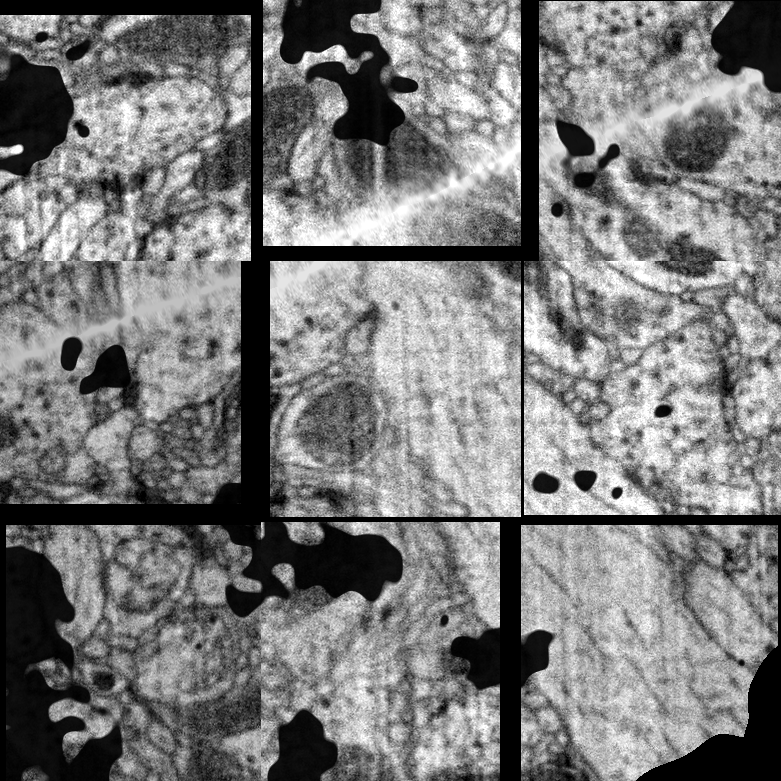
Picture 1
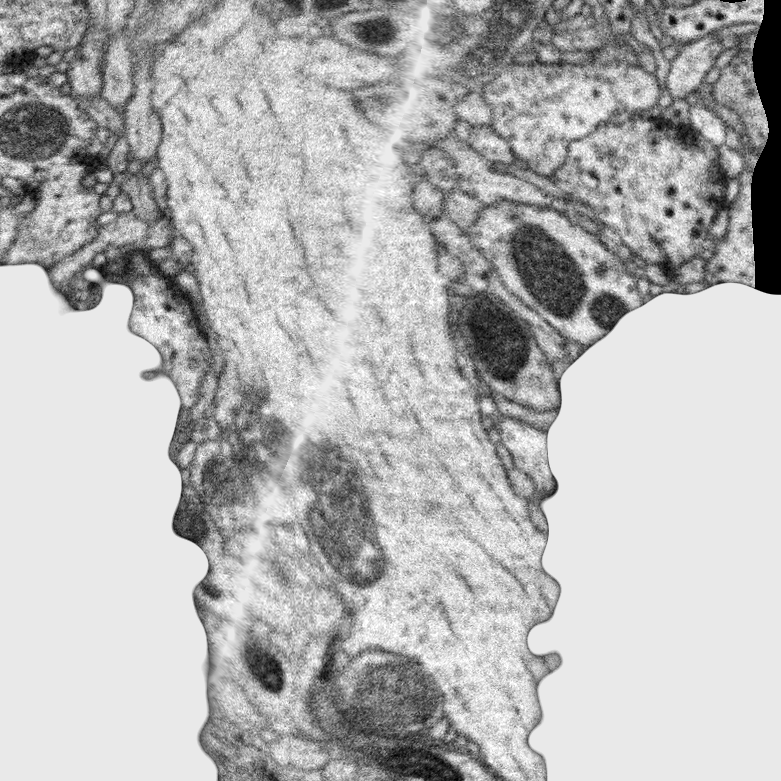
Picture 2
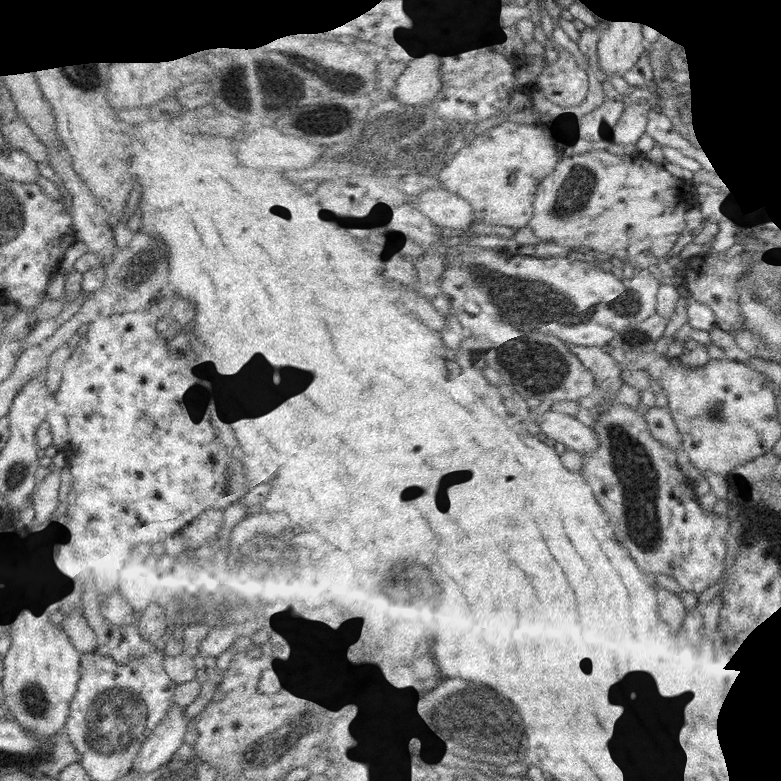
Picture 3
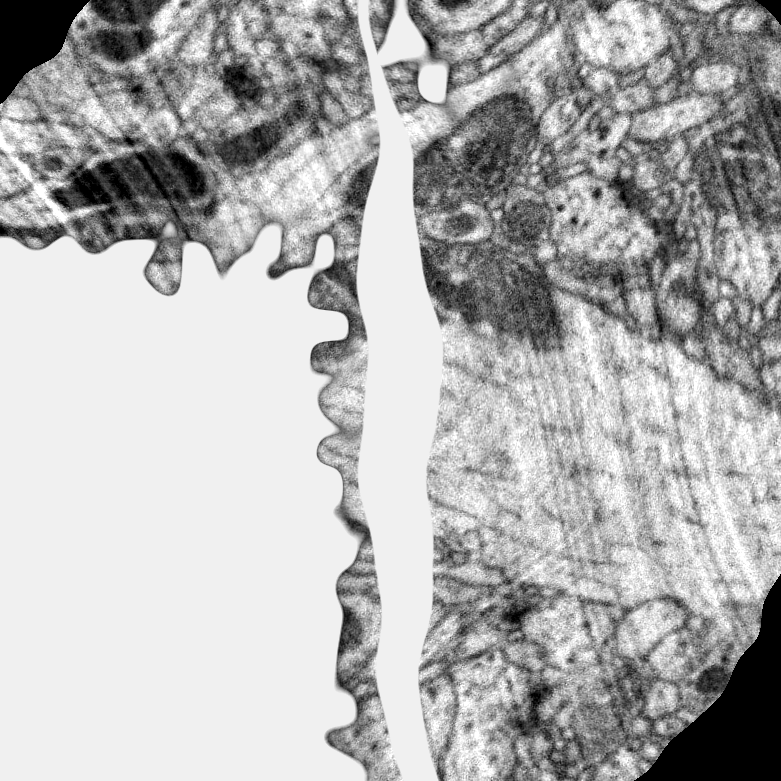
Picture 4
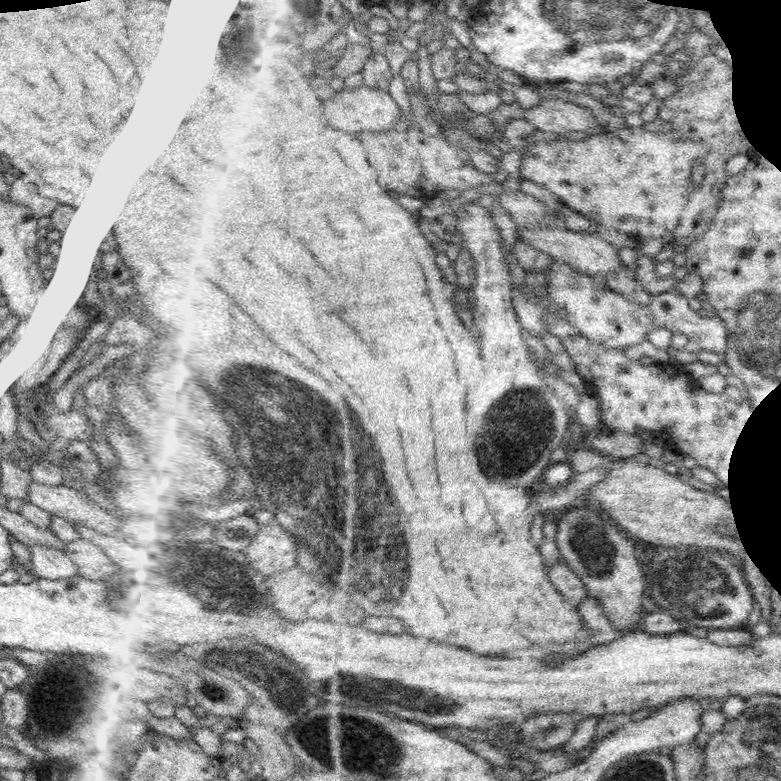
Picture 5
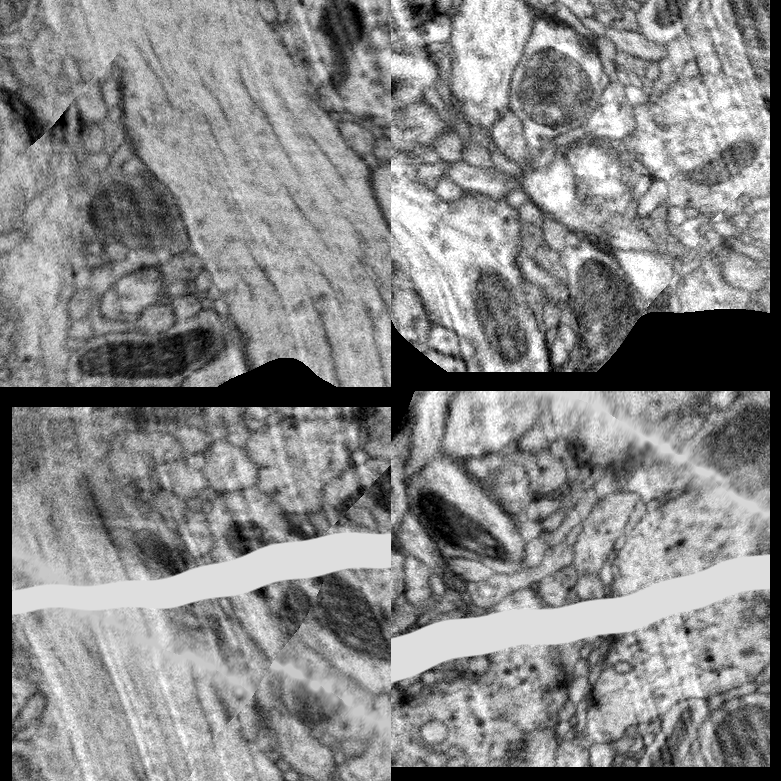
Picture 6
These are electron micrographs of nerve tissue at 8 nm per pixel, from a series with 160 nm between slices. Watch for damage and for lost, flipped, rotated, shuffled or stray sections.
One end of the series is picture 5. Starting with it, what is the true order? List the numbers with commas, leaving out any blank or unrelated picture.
5, 4, 2, 3, 6, 1

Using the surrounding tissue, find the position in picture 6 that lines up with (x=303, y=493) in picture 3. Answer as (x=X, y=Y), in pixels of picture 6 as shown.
(x=49, y=739)

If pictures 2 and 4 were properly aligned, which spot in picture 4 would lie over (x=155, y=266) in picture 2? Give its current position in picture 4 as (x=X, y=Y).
(x=654, y=288)

